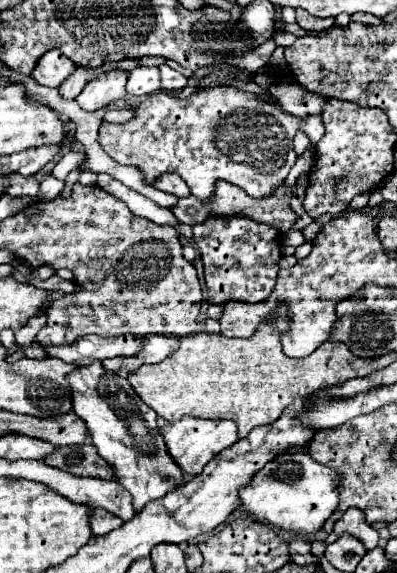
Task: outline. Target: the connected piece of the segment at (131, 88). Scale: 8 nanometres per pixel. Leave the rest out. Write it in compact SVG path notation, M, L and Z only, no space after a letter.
M136 68L128 76L128 94L134 96L148 96L154 92L160 92L160 72L158 68Z

